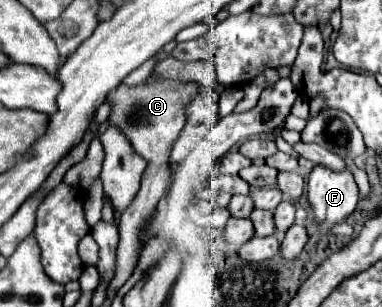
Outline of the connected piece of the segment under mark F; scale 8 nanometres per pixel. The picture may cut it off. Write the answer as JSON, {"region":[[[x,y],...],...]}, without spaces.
{"region":[[[313,167],[307,181],[307,199],[317,227],[329,233],[355,211],[359,191],[351,173],[333,173],[325,167]]]}

